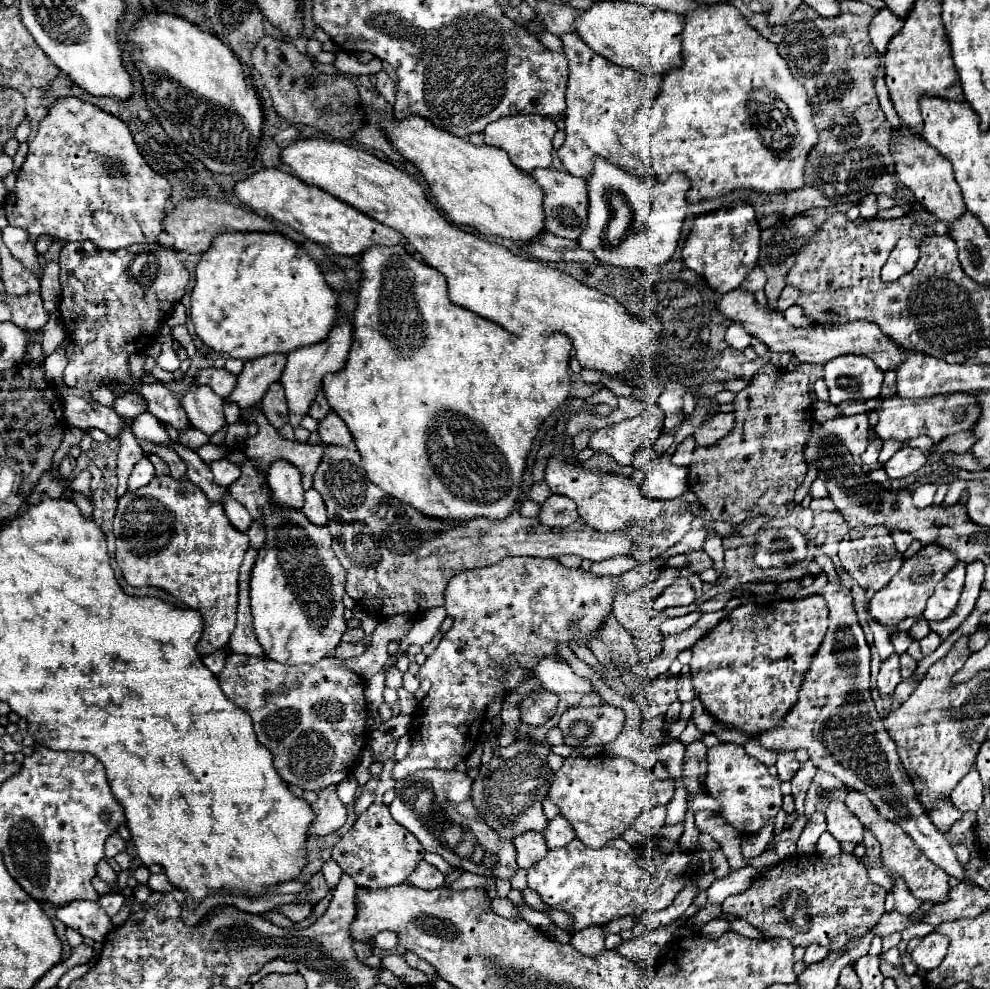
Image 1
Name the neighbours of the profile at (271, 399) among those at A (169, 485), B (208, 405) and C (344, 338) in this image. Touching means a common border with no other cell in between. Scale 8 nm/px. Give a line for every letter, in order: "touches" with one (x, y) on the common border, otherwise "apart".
A: apart
B: apart
C: touches (286, 400)

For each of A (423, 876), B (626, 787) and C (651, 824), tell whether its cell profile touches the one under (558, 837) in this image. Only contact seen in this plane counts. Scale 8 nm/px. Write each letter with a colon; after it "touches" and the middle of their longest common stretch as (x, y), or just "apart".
A: apart
B: touches (570, 822)
C: apart

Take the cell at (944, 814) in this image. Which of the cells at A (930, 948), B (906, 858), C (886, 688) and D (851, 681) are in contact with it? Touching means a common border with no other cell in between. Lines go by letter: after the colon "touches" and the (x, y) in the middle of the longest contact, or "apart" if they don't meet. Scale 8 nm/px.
A: apart
B: apart
C: apart
D: touches (934, 824)

